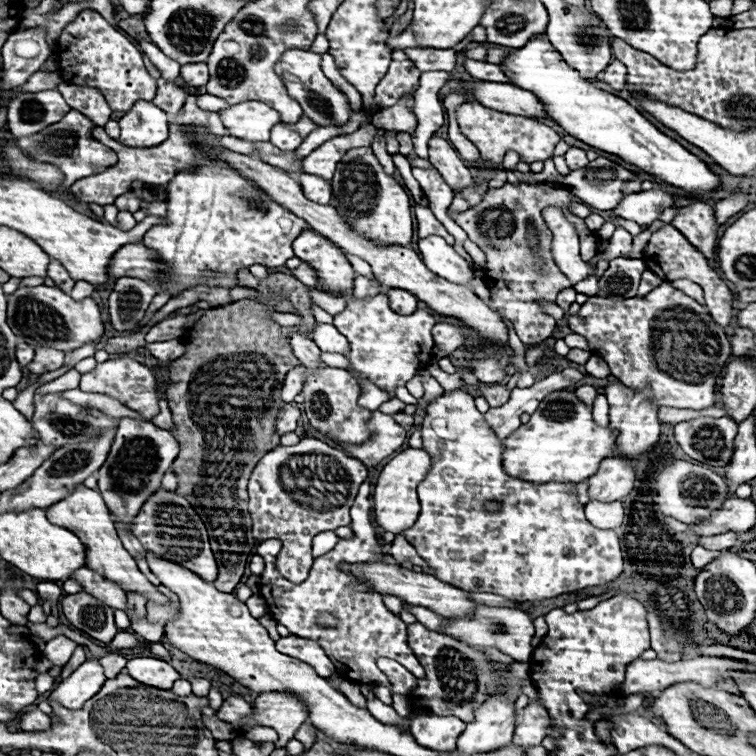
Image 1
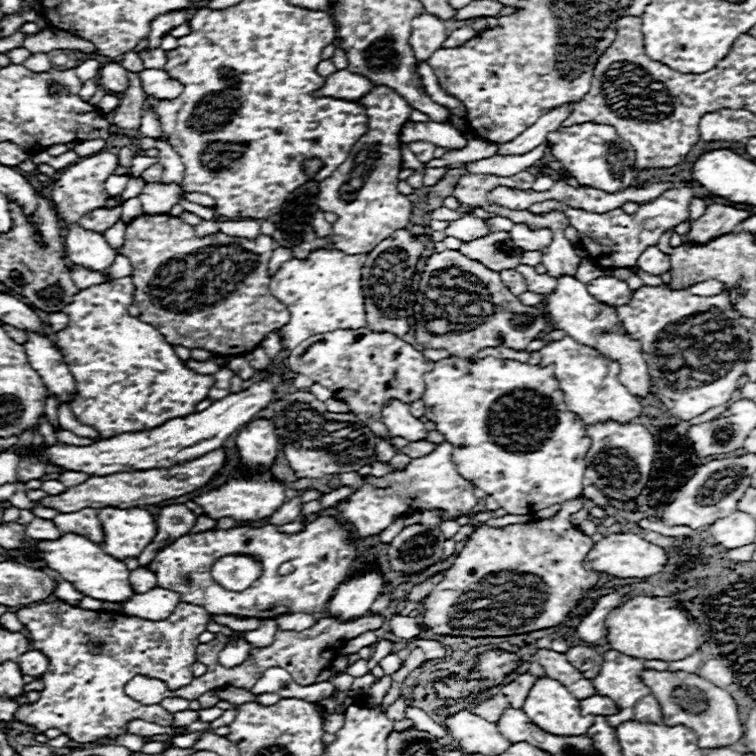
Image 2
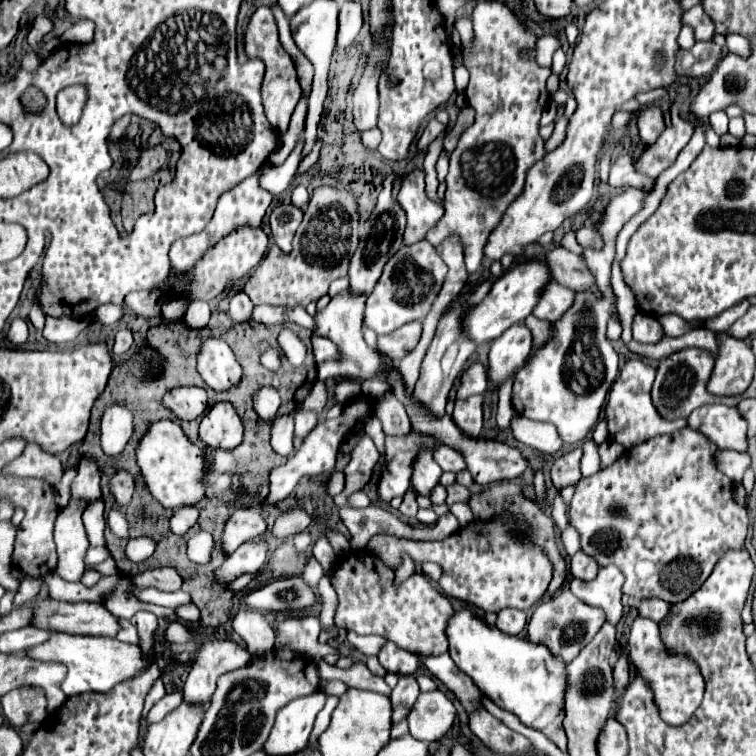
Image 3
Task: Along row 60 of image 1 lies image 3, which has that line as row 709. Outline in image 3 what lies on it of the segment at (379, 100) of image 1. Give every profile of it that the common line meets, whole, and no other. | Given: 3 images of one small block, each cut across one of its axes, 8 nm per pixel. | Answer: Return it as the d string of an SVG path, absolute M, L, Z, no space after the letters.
M400 676L396 688L390 694L390 702L392 702L392 722L400 722L404 718L408 718L416 698L420 696L420 688L416 678L410 676Z

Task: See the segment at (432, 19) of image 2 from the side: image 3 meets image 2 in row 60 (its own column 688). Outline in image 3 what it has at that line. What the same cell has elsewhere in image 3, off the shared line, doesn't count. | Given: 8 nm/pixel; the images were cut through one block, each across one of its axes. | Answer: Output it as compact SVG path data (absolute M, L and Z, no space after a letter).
M724 404L714 406L702 406L700 410L694 410L688 416L688 426L694 430L700 430L714 442L718 448L748 450L748 438L746 438L746 422L738 408L728 408Z

